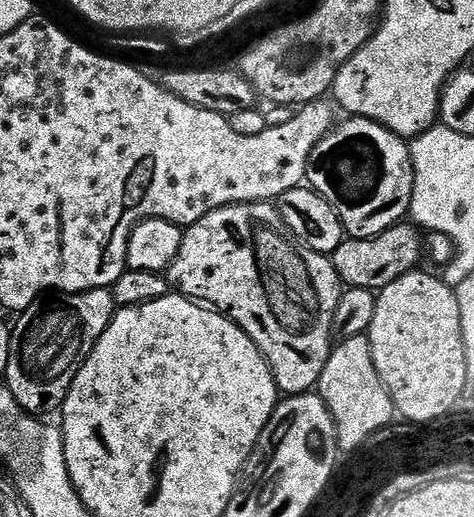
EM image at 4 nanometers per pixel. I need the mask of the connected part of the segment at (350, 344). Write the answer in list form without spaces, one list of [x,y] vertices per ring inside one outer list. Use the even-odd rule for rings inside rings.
[[[367,335],[342,340],[332,350],[319,378],[317,394],[323,398],[333,417],[339,434],[339,445],[344,452],[357,450],[370,435],[389,426],[391,418],[397,415],[395,403],[373,365],[371,340]]]

